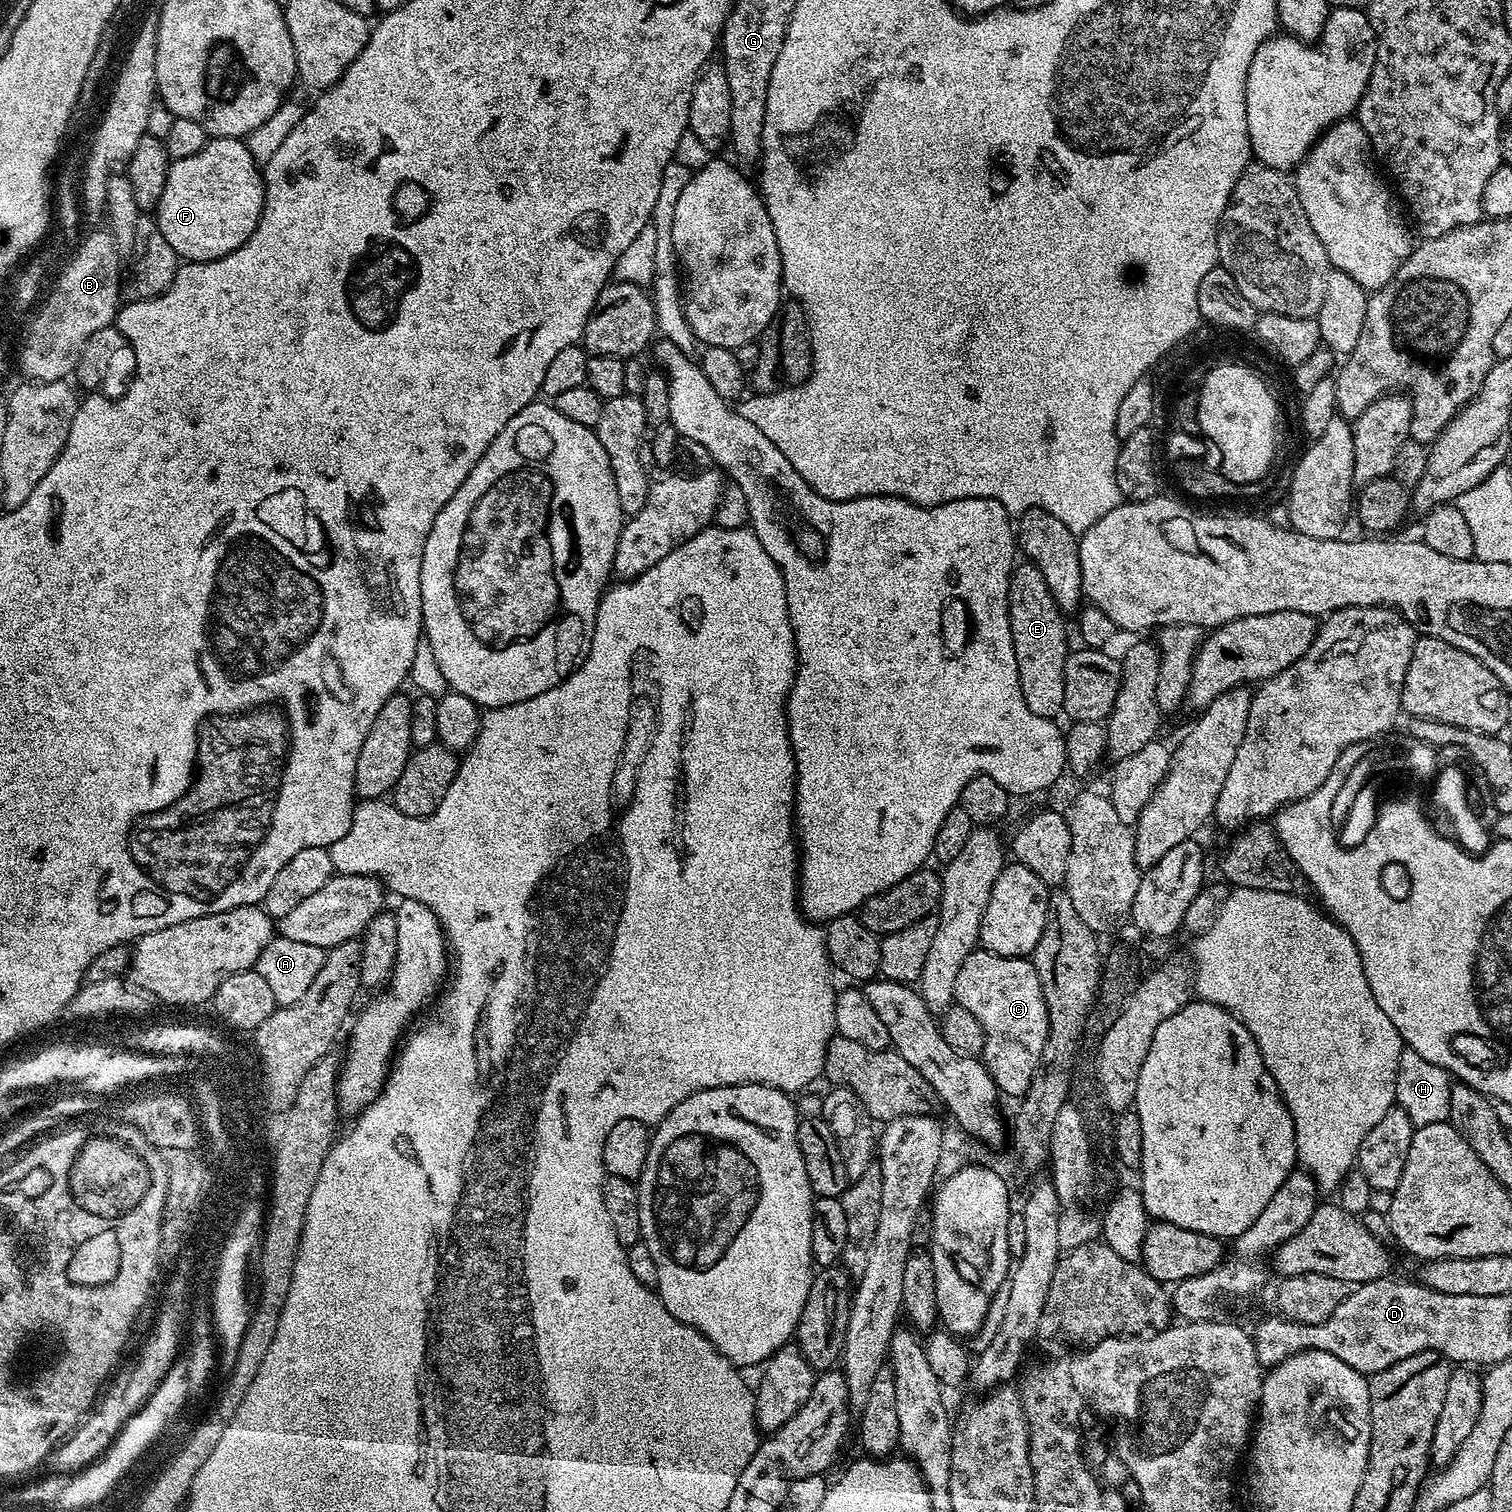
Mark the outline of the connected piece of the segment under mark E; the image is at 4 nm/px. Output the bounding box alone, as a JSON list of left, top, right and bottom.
[1008,562,1070,720]

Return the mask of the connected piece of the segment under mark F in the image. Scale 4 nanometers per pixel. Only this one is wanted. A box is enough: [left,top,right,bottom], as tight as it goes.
[154,136,264,264]

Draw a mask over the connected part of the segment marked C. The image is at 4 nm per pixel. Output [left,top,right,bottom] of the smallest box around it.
[954,950,1048,1097]

